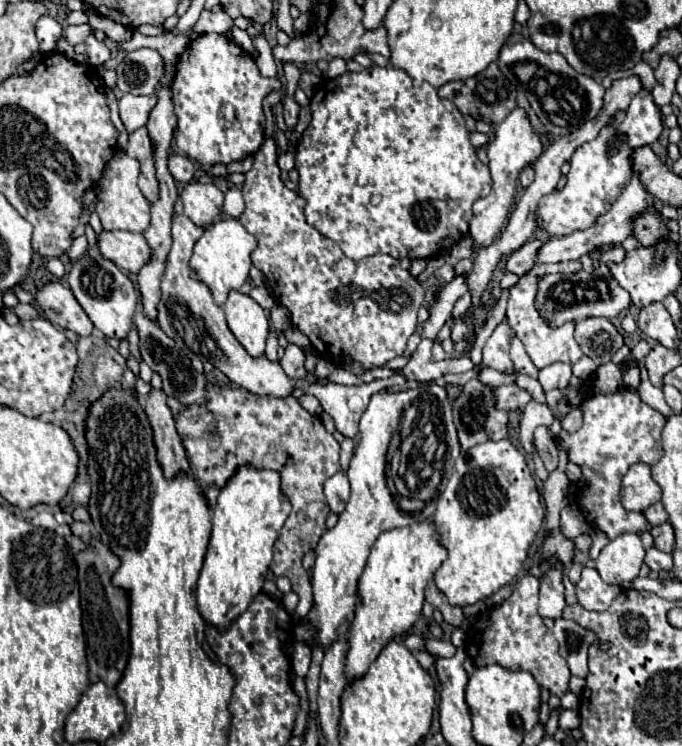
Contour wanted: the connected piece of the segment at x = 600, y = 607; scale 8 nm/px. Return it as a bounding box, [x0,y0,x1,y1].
[576,567,620,611]

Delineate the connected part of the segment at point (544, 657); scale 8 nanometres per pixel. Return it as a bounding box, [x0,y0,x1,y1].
[466,575,570,697]

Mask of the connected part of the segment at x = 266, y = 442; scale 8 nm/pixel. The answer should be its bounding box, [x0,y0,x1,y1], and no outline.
[176,385,340,623]

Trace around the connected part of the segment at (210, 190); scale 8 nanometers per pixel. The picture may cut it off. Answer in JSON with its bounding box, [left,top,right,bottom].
[180,181,224,227]

